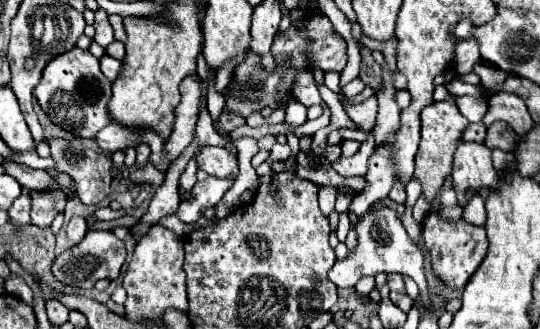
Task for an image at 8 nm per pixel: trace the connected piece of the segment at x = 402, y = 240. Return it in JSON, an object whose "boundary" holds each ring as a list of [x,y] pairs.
{"boundary":[[[374,203],[374,207],[370,211],[366,211],[364,215],[358,217],[356,233],[358,233],[356,247],[352,251],[348,251],[348,255],[344,259],[336,259],[336,263],[328,271],[330,281],[336,283],[336,287],[354,287],[356,281],[364,275],[376,275],[380,271],[404,273],[418,283],[422,306],[425,310],[430,309],[427,281],[424,279],[424,253],[416,243],[412,243],[408,239],[408,233],[398,217],[398,211],[388,205]]]}

